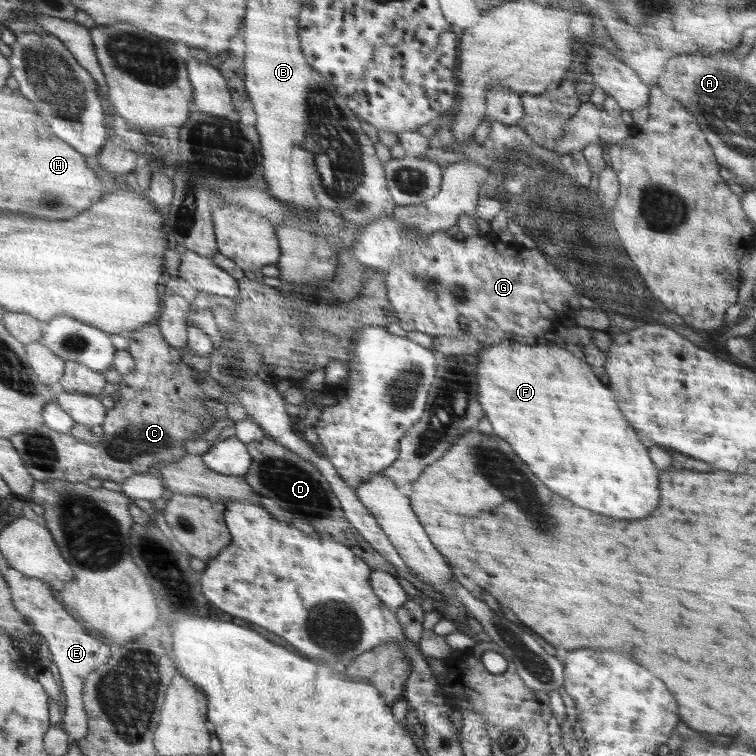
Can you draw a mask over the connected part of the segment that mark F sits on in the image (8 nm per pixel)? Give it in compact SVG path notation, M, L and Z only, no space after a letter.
M504 340L481 348L476 354L480 362L474 366L480 378L478 398L494 426L494 434L510 440L514 452L534 468L534 474L550 490L614 520L640 520L656 510L660 504L660 470L652 464L648 448L638 440L638 434L620 418L612 392L594 376L586 361L564 350L560 341L528 345Z

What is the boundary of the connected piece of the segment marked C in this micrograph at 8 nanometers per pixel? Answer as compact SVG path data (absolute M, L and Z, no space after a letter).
M146 324L125 334L129 341L126 351L134 358L134 372L122 374L122 380L118 382L117 393L120 394L120 398L116 407L107 412L102 424L104 434L99 443L79 442L72 434L57 432L46 424L39 428L28 428L10 439L21 452L26 466L36 480L68 479L72 482L87 482L90 478L99 477L102 480L110 478L122 484L132 475L151 473L158 465L180 461L187 454L182 447L186 443L186 434L202 434L202 426L198 420L210 416L208 410L202 406L206 394L196 384L196 371L182 362L180 348L164 341L158 324Z

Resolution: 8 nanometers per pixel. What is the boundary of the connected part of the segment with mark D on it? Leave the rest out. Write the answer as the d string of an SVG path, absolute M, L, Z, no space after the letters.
M267 436L246 444L246 448L252 458L252 465L243 478L254 492L274 500L280 508L312 524L318 535L324 535L331 540L341 540L342 545L353 549L375 571L388 572L398 578L396 567L372 548L356 528L352 527L328 481L309 461Z

